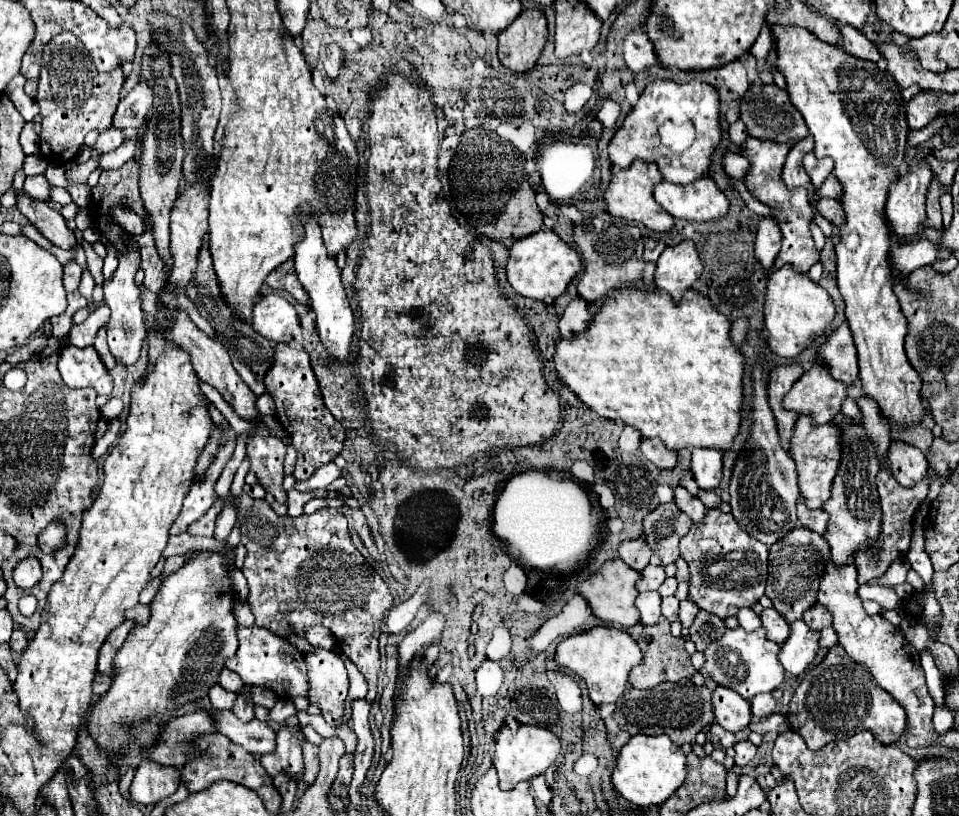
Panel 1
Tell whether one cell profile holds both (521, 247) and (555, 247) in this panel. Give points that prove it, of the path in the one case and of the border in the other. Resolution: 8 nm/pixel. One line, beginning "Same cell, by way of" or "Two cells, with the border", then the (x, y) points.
Same cell, by way of (538, 245)

